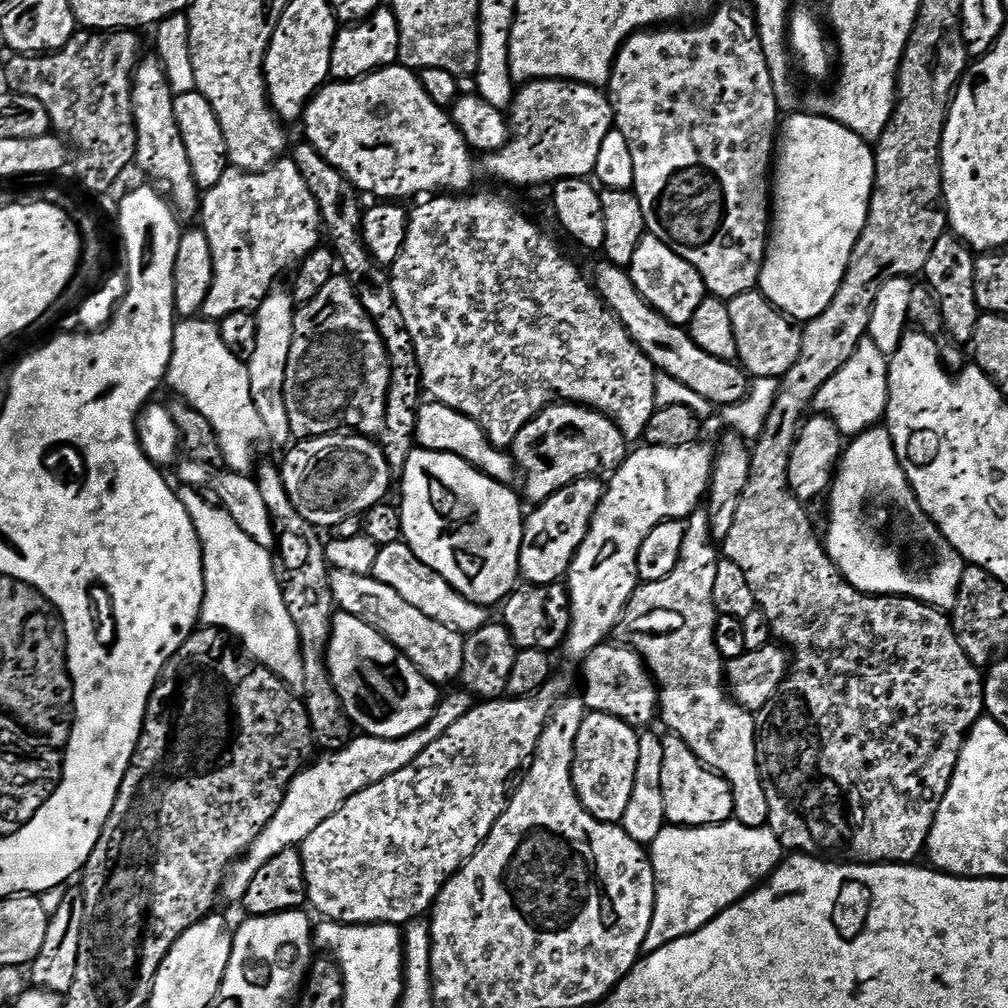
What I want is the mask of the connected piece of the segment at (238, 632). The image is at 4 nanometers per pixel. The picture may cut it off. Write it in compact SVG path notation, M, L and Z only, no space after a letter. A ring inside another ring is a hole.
M184 490L179 493L179 497L194 522L204 555L201 621L235 637L247 655L266 666L289 688L303 689L300 639L294 618L290 618L286 610L284 590L276 577L273 553L245 534L238 522L234 522L222 507L207 504L199 491Z

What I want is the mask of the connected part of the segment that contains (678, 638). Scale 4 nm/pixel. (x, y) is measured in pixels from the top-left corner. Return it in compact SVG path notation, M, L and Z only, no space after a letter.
M697 510L687 517L684 524L684 533L682 534L682 550L678 554L678 562L674 566L674 570L670 570L670 574L666 574L666 578L661 580L649 580L641 583L637 587L634 595L628 599L628 604L624 607L624 613L620 616L614 629L614 636L619 643L632 648L644 660L644 665L652 674L652 679L656 681L658 689L658 720L668 727L667 731L674 736L680 736L682 742L686 742L686 746L690 746L690 750L694 750L694 754L704 763L706 768L711 768L717 772L722 779L730 786L730 790L734 794L734 810L732 815L737 824L742 826L750 826L751 828L762 828L768 823L768 803L766 802L766 790L762 786L762 778L760 777L760 767L756 761L756 717L753 713L745 710L742 705L737 704L732 699L726 684L726 662L718 654L718 646L714 642L714 626L716 625L716 617L718 615L714 606L714 577L718 574L718 544L712 539L710 518L707 511Z

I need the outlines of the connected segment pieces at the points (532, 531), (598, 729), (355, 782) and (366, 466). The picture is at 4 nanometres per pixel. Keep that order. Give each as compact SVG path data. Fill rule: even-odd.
M600 478L576 480L527 513L520 547L520 574L527 583L554 584L567 577L568 567L582 546L602 502L605 487L605 481Z
M589 711L578 730L572 759L572 781L582 806L603 824L620 824L634 790L634 774L638 774L638 746L641 733L625 720L609 712Z
M467 690L459 691L452 692L449 696L447 693L437 704L428 724L420 730L414 730L412 734L406 734L404 738L378 738L356 734L336 752L324 752L307 766L301 767L290 782L272 821L264 827L262 834L258 834L248 851L229 868L228 875L224 877L223 899L243 901L246 890L250 890L250 882L254 882L254 874L258 874L258 870L262 870L262 866L266 866L270 858L282 854L282 850L296 848L306 838L310 838L310 834L314 834L314 830L318 830L318 826L322 826L322 822L326 822L330 814L334 814L347 800L354 798L354 794L366 790L366 786L382 782L382 778L390 778L390 774L398 774L398 770L410 766L410 762L414 762L414 758L418 758L418 754L422 754L422 750L430 746L430 742L442 738L442 734L446 734L446 730L450 730L450 726L454 726L458 718L465 716L474 707L472 693Z
M348 430L331 432L328 436L312 436L309 440L293 443L288 450L284 456L284 464L282 463L280 468L286 494L289 495L294 510L317 529L330 530L338 522L342 522L342 518L367 512L370 506L381 503L387 497L384 495L387 494L391 484L393 487L394 473L386 462L384 449L371 436L353 434Z

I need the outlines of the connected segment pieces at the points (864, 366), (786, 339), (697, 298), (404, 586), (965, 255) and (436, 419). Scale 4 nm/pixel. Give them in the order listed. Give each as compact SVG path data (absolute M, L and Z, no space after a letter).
M867 338L860 341L854 354L850 354L850 362L830 378L814 399L817 413L829 416L841 437L851 438L864 432L868 428L877 427L885 419L888 410L888 361L889 357L874 346L874 342Z
M753 290L728 301L730 322L738 342L736 360L749 377L782 378L798 362L802 350L802 331L789 317L769 302L764 293Z
M651 234L644 235L638 250L634 250L630 275L634 286L644 295L645 300L670 322L681 326L687 326L690 318L694 318L694 310L698 310L706 295L704 280L698 270L694 270L690 262L674 254L674 250L666 246L666 242Z
M403 542L380 549L371 576L378 582L390 586L390 590L398 590L398 594L402 594L402 598L406 598L410 606L422 610L426 618L434 618L434 622L442 622L442 626L450 626L450 630L455 632L467 634L489 623L489 609L485 605L470 602L465 596L458 594L458 590L454 590L454 586L450 586L450 582L446 582L442 574L421 563Z
M946 234L942 238L938 238L938 242L934 242L934 250L930 250L930 258L922 273L923 283L936 297L940 307L947 339L953 340L955 344L961 346L971 345L976 323L982 314L978 302L974 298L976 262L977 257L974 255L973 249L957 236Z
M429 399L421 403L416 414L416 443L421 448L431 452L442 454L454 454L462 458L470 466L474 466L482 474L486 474L491 480L497 480L499 484L515 485L518 480L516 461L503 448L496 448L490 442L490 438L478 426L474 418L454 410L450 406L438 403L437 400Z

